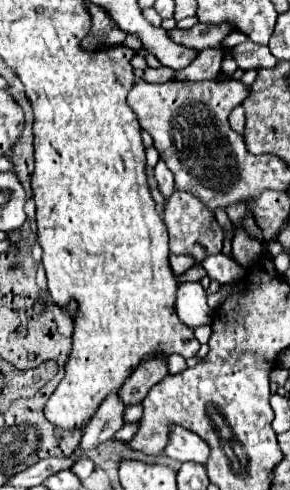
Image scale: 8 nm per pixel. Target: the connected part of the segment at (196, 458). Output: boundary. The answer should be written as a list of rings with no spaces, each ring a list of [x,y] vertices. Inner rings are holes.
[[[173,424],[169,430],[169,442],[163,454],[179,462],[205,464],[205,460],[209,458],[209,446],[197,434],[185,430],[179,424]]]

